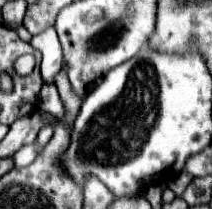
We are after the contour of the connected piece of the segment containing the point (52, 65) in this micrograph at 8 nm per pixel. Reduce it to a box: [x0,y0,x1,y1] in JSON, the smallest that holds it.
[32,27,62,83]

